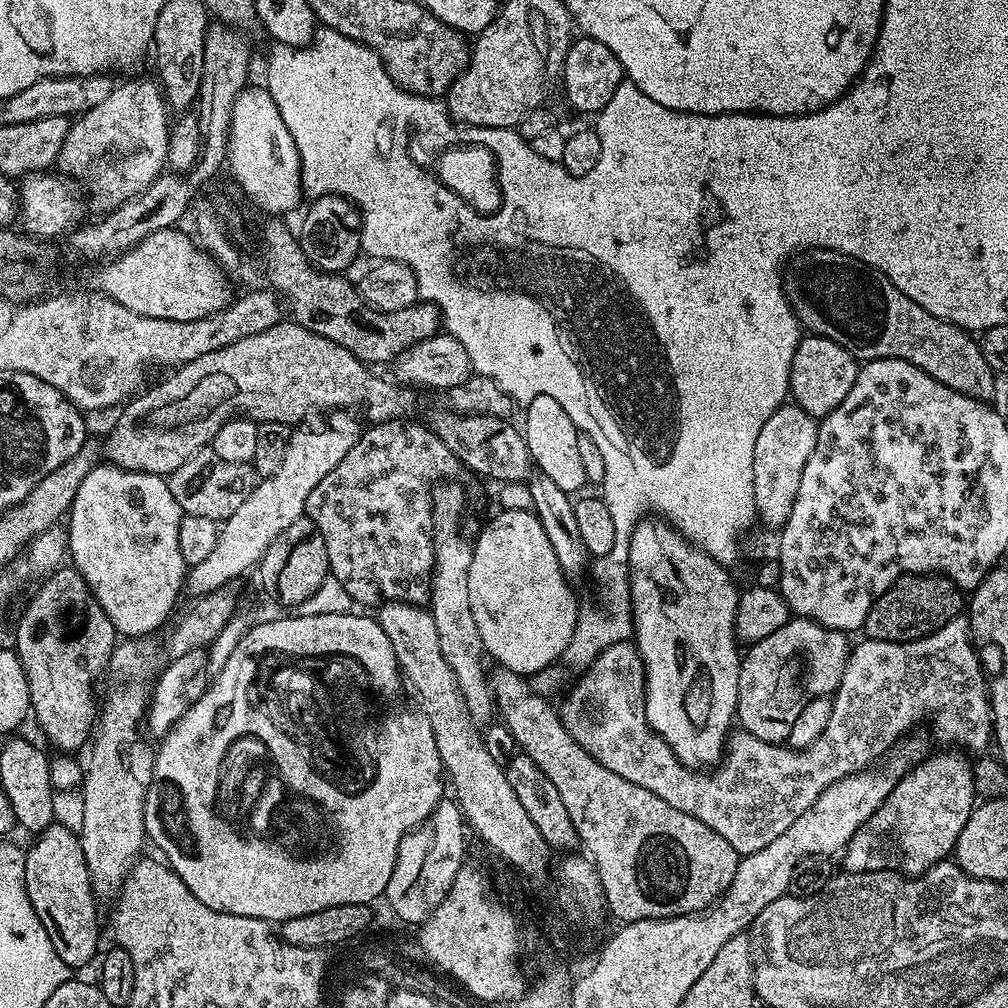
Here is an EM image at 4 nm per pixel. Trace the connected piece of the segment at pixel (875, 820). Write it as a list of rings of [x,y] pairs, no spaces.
[[[944,750],[937,756],[929,755],[920,761],[911,772],[903,776],[890,790],[886,802],[850,838],[848,847],[842,853],[846,872],[902,872],[906,876],[920,876],[937,864],[953,855],[958,834],[970,818],[973,808],[978,803],[978,791],[973,776],[973,765],[967,755],[956,750]]]

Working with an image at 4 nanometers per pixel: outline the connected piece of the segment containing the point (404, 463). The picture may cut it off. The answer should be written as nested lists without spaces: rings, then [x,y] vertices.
[[[387,420],[365,427],[358,442],[350,446],[350,454],[318,482],[306,498],[305,513],[326,542],[330,576],[344,584],[357,605],[380,606],[387,601],[404,601],[424,606],[430,600],[434,563],[434,485],[461,471],[462,465],[429,425],[427,428],[411,420]]]

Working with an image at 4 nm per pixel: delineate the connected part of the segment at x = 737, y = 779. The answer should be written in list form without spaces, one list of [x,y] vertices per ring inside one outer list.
[[[963,615],[954,617],[946,622],[946,626],[921,640],[901,644],[867,638],[861,641],[857,648],[855,645],[849,651],[848,665],[844,668],[839,687],[831,697],[830,722],[809,748],[797,750],[784,744],[762,742],[762,738],[756,738],[754,734],[736,730],[728,737],[726,751],[715,769],[716,776],[707,776],[704,773],[707,771],[693,770],[689,765],[681,764],[672,747],[657,732],[652,731],[644,709],[644,660],[635,643],[628,640],[603,648],[596,656],[594,663],[581,675],[584,677],[565,698],[564,705],[559,705],[560,721],[578,742],[578,746],[585,748],[599,764],[606,766],[606,770],[626,778],[626,782],[642,786],[642,790],[650,790],[650,794],[658,794],[658,798],[670,802],[674,810],[682,810],[698,818],[698,822],[706,822],[714,834],[722,834],[722,838],[734,846],[737,854],[746,857],[770,846],[770,842],[774,842],[782,830],[787,830],[794,818],[802,818],[802,814],[814,806],[816,799],[830,785],[850,774],[873,767],[896,747],[901,738],[911,733],[908,731],[923,716],[931,712],[932,728],[938,739],[948,743],[945,745],[969,748],[964,750],[980,754],[993,739],[992,705],[986,671],[977,649],[972,649],[974,640]]]

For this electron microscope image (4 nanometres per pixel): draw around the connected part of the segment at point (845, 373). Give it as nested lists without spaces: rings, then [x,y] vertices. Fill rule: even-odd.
[[[801,335],[800,344],[794,352],[794,362],[790,366],[788,390],[791,399],[811,416],[817,418],[826,417],[838,407],[842,402],[842,398],[846,398],[846,394],[850,394],[850,386],[854,386],[860,370],[861,365],[858,363],[856,357],[850,354],[850,350],[838,346],[838,342],[834,342],[825,336]]]

